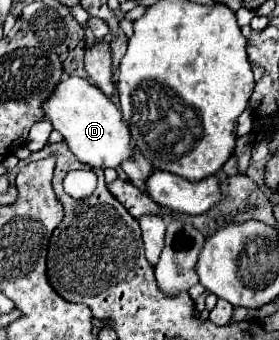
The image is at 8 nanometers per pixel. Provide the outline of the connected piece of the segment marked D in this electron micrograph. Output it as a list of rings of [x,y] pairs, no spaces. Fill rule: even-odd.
[[[69,75],[61,79],[61,83],[53,89],[53,95],[49,95],[49,99],[43,103],[43,117],[51,121],[53,129],[63,135],[63,141],[69,145],[71,153],[91,167],[115,169],[131,157],[131,133],[121,117],[119,107],[83,77]]]

